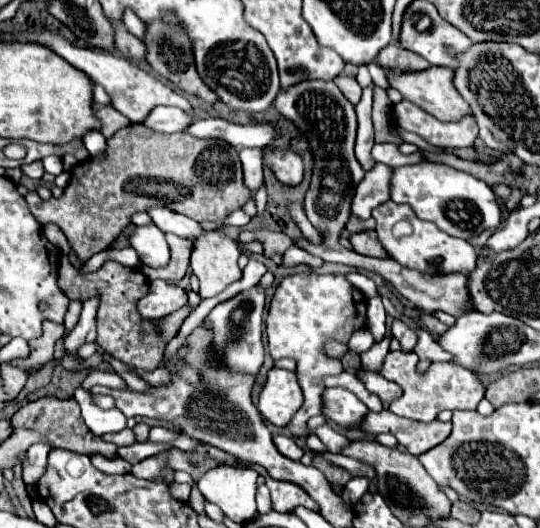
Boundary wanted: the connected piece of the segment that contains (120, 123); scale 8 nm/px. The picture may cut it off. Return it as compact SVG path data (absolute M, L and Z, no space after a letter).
M103 106L103 108L95 110L95 116L97 116L97 120L101 122L101 134L103 134L105 138L109 138L109 134L115 134L115 132L121 130L123 126L129 126L129 124L131 124L127 116L119 114L119 112L117 112L115 108L111 108L111 106Z

